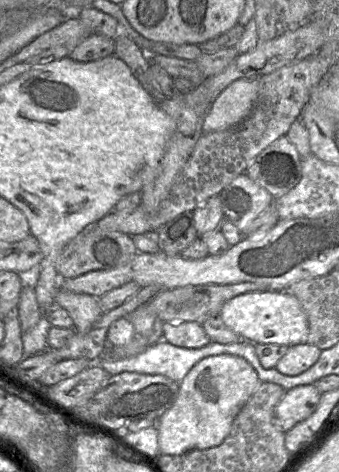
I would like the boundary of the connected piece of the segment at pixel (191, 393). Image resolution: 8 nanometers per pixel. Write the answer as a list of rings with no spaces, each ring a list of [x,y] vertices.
[[[221,354],[201,359],[179,382],[178,396],[173,405],[156,421],[160,454],[180,455],[192,450],[210,449],[222,444],[230,433],[234,419],[260,384],[257,372],[242,357]]]

